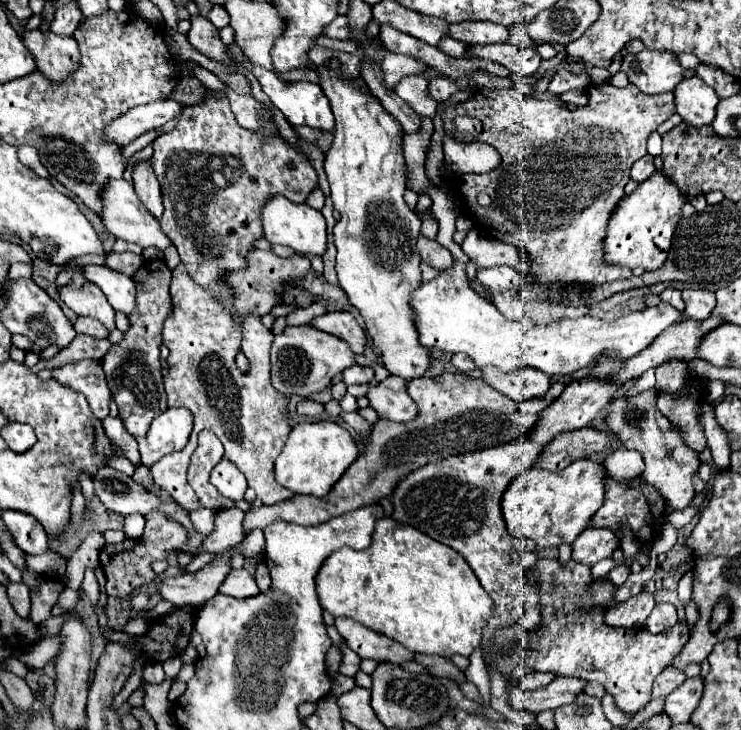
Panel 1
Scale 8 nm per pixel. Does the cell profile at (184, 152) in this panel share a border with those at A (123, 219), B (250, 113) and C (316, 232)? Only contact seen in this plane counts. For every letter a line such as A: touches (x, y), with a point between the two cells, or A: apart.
A: touches (164, 232)
B: touches (236, 120)
C: touches (265, 203)

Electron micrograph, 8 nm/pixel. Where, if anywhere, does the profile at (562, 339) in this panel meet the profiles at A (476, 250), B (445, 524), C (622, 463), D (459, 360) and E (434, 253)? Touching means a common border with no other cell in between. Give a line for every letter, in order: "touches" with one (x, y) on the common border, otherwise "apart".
A: touches (465, 253)
B: touches (654, 339)
C: apart
D: touches (470, 357)
E: touches (449, 251)

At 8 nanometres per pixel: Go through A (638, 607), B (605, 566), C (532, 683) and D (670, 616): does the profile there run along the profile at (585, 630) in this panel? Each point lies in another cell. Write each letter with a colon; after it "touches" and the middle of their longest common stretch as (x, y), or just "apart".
A: touches (617, 626)
B: touches (592, 575)
C: touches (546, 672)
D: touches (660, 632)

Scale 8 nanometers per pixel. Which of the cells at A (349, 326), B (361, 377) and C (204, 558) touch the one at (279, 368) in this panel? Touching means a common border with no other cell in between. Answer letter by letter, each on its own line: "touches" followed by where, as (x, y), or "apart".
A: touches (333, 335)
B: touches (347, 367)
C: apart

